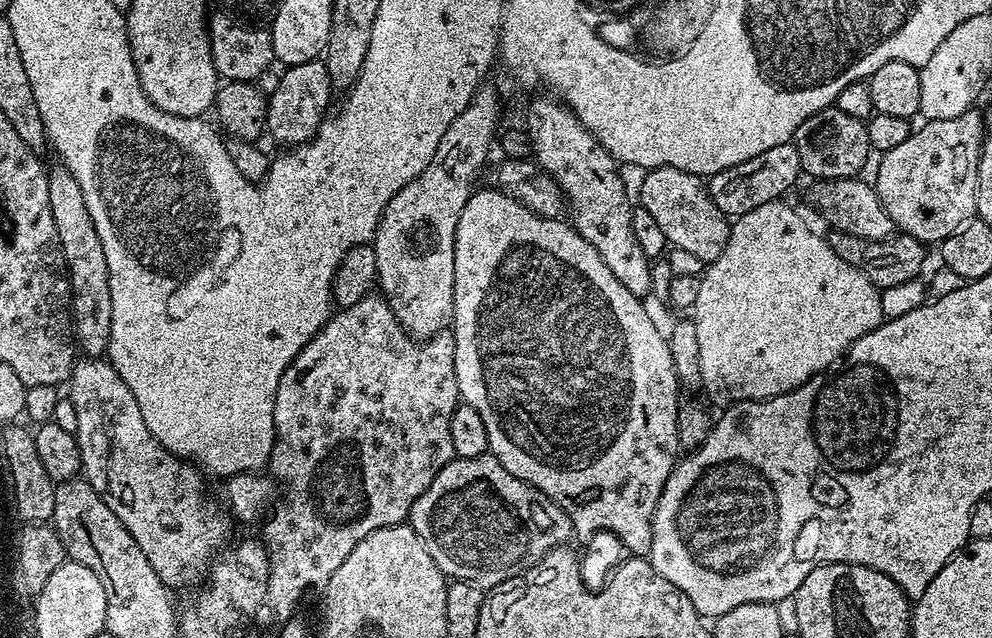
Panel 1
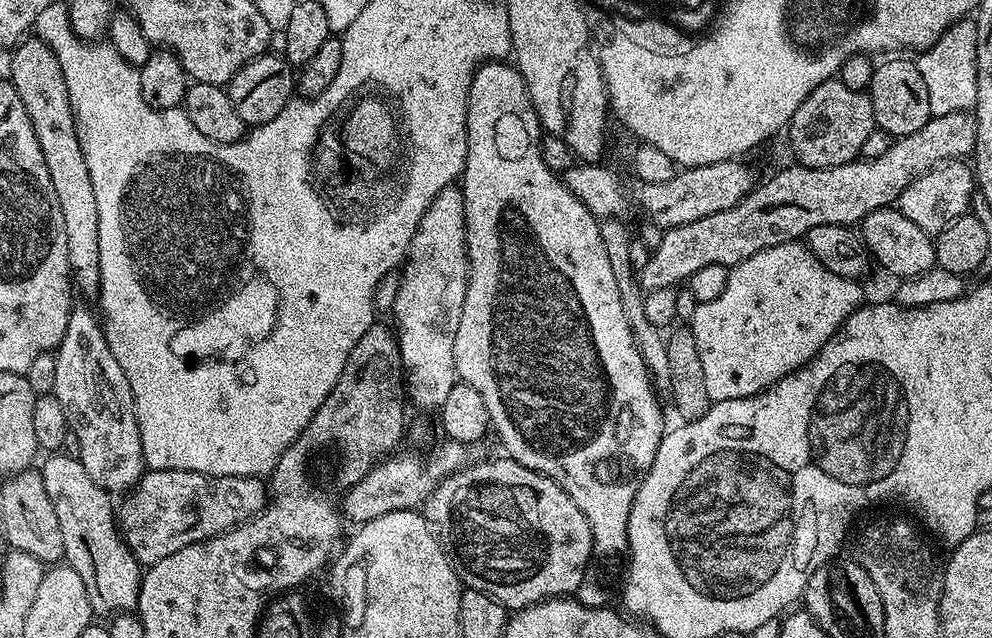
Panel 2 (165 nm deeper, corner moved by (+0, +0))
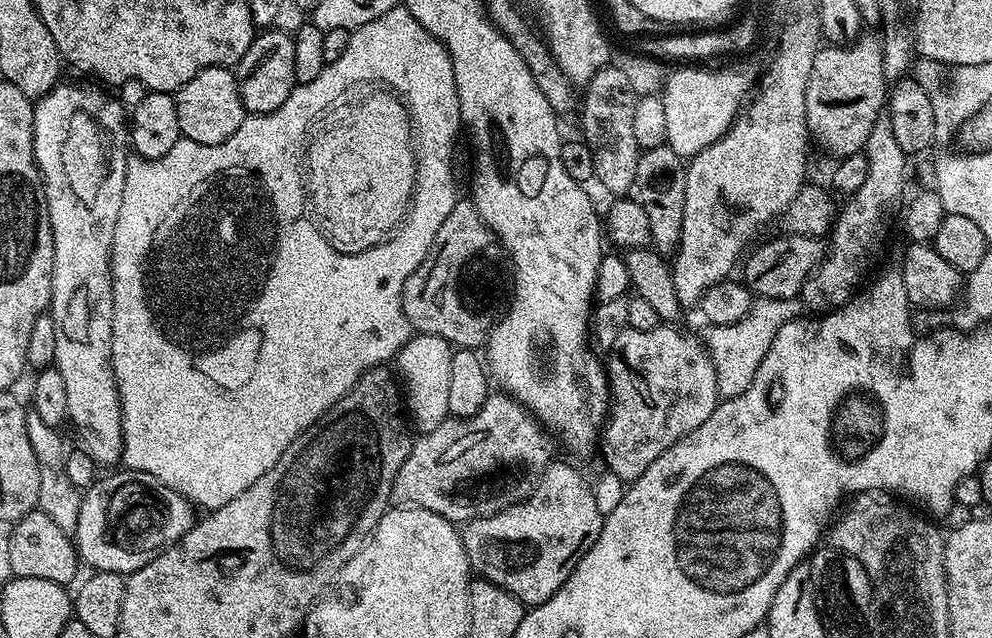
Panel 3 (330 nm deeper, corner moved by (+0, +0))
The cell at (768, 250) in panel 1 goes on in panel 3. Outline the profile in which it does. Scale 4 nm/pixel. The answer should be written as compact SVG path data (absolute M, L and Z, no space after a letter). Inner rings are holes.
M757 299L746 318L734 322L730 326L711 325L707 330L706 343L708 356L714 362L714 370L718 378L718 390L721 397L727 398L742 394L750 386L762 358L770 350L774 336L787 320L797 319L798 304L796 300L765 300Z

